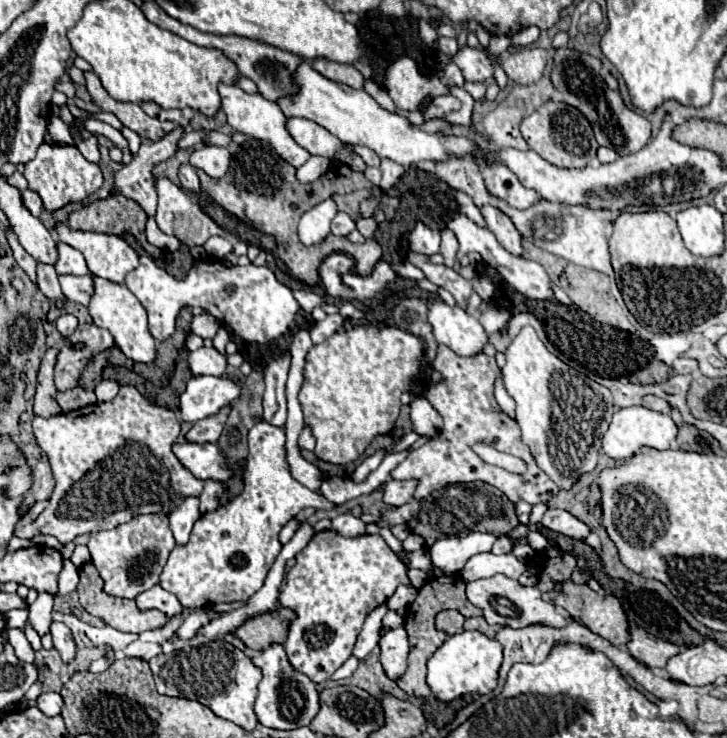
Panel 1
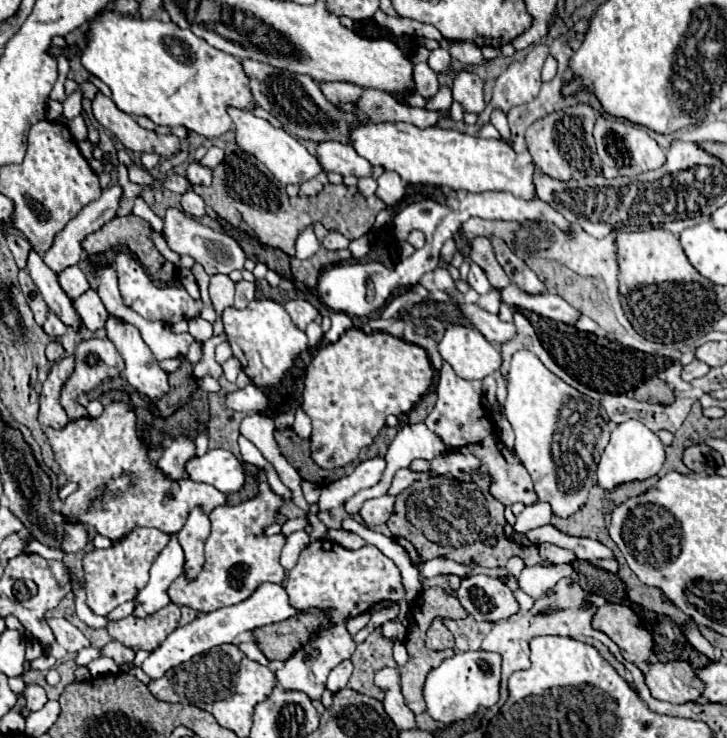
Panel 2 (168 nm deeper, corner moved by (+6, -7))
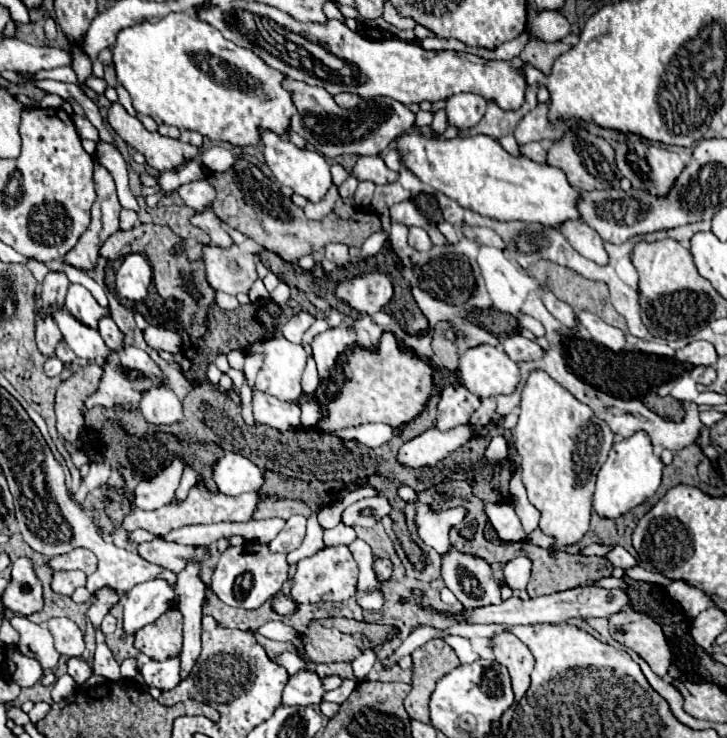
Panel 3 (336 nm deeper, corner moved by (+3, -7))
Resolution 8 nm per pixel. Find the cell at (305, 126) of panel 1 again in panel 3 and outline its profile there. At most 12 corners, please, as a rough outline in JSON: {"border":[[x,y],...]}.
{"border":[[359,155],[351,175],[385,185],[397,173],[379,155]]}

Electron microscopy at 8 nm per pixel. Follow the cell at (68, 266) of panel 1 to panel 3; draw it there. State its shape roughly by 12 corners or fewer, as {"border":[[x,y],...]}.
{"border":[[71,283],[65,299],[73,317],[97,327],[109,315],[89,289]]}

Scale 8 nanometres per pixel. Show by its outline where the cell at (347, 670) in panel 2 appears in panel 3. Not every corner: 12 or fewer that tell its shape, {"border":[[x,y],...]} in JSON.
{"border":[[353,679],[323,696],[323,702],[343,703],[355,689]]}

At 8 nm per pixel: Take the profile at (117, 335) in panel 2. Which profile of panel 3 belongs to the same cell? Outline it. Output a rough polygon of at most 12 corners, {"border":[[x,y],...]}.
{"border":[[167,383],[145,389],[139,409],[155,425],[183,417]]}

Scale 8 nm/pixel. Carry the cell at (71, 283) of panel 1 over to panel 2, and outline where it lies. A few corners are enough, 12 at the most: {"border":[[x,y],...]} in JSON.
{"border":[[94,289],[74,301],[90,331],[104,329],[108,311]]}

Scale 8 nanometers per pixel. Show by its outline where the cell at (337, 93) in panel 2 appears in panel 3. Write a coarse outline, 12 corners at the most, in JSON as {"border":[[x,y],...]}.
{"border":[[355,93],[335,95],[335,103],[343,109],[351,109],[359,103]]}

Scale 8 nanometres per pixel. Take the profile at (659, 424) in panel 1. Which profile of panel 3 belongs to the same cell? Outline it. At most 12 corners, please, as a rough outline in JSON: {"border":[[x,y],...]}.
{"border":[[645,431],[617,439],[593,509],[619,517],[647,501],[663,461]]}

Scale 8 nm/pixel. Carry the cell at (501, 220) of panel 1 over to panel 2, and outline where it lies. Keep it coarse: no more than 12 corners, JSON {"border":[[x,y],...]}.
{"border":[[492,239],[504,273],[526,293],[546,285],[500,239]]}

